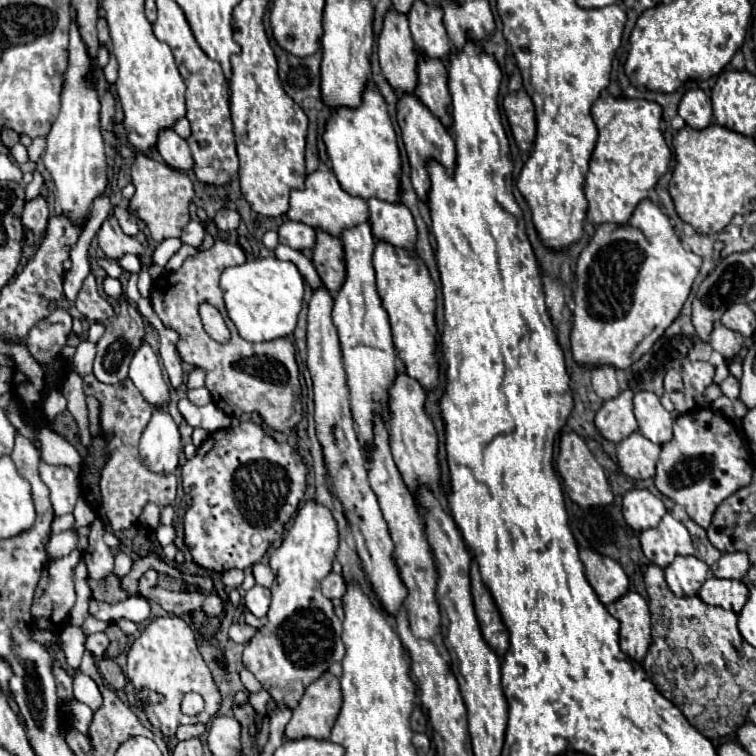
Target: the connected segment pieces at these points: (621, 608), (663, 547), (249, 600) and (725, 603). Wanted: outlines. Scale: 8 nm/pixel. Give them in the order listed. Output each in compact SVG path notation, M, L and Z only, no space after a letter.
M634 591L606 607L620 621L620 649L634 661L642 661L650 645L648 603Z
M666 513L656 529L646 529L640 533L642 551L658 567L666 567L676 555L694 555L694 545L688 529Z
M254 585L250 591L246 591L244 601L246 601L246 609L252 615L264 617L268 613L268 605L270 605L270 589L266 589L262 585Z
M710 577L706 579L698 595L706 605L716 605L716 607L738 613L746 603L746 585L742 581Z

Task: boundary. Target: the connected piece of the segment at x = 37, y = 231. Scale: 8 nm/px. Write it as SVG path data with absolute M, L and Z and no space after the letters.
M36 197L26 203L22 213L22 223L34 233L34 247L42 243L46 227L48 227L48 219L50 219L50 209L42 197Z

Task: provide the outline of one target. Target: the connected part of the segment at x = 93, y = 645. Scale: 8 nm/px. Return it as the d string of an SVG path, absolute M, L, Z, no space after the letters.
M94 633L94 635L88 635L86 641L84 641L84 647L86 651L90 651L94 657L102 657L106 653L106 647L108 647L108 637L104 633Z

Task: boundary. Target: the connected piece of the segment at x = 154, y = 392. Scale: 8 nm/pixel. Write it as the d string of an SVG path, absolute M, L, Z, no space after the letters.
M142 343L142 347L134 353L130 363L130 379L152 407L164 409L170 405L170 387L164 381L158 357L148 343Z

